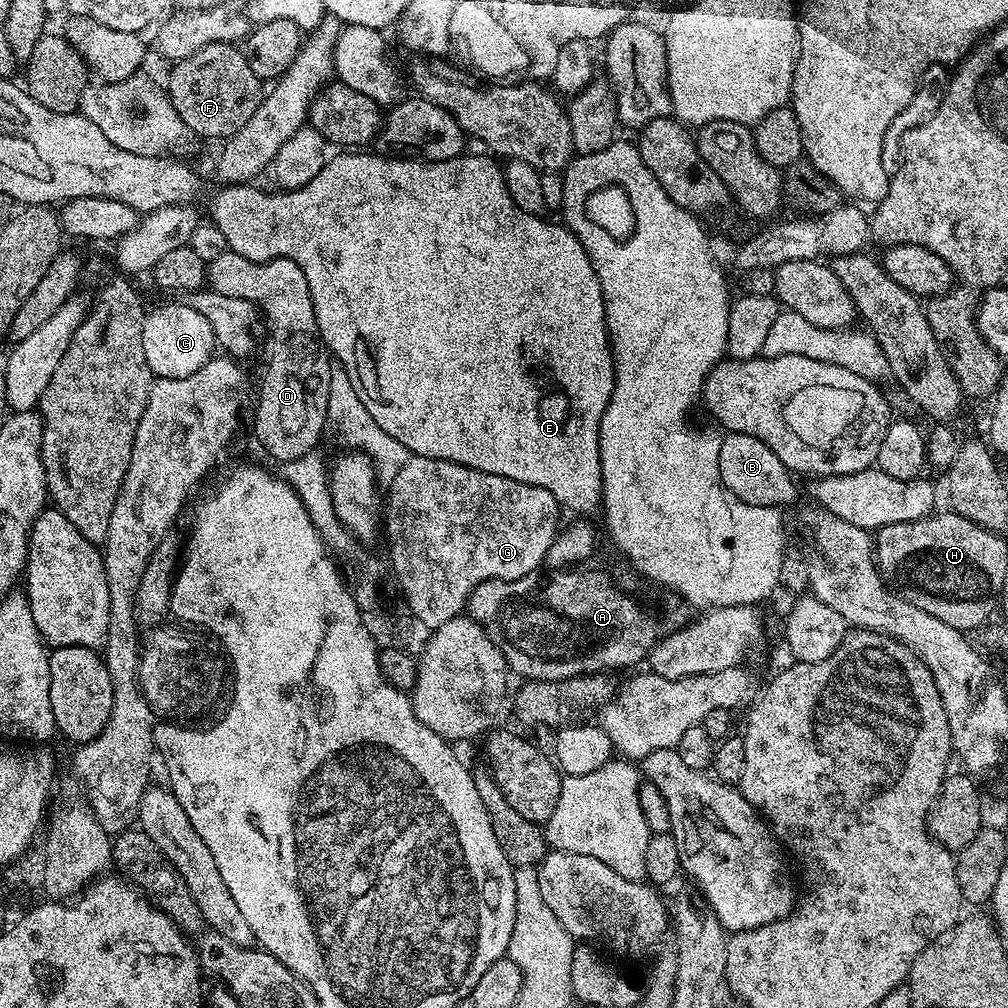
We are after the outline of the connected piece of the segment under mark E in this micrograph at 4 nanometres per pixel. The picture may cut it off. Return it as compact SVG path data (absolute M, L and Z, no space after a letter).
M344 150L339 154L341 156L334 157L333 155L328 158L318 174L310 179L310 182L292 191L276 190L273 196L267 196L264 192L252 192L248 196L248 190L250 190L248 184L224 184L220 186L220 189L213 194L212 205L208 208L209 214L212 215L213 226L211 225L211 227L215 229L220 239L229 249L244 255L250 260L259 261L264 257L280 257L282 259L292 259L298 264L299 269L305 274L307 285L310 288L310 298L313 299L317 329L325 348L334 357L335 363L340 364L346 370L346 374L350 378L350 386L354 386L354 394L358 394L362 406L366 406L366 410L370 410L370 418L374 418L374 422L378 422L378 426L382 426L382 430L386 430L386 434L390 434L390 438L398 438L398 442L402 442L402 446L406 446L409 454L458 462L462 466L470 466L474 470L482 470L486 474L498 474L502 478L510 478L514 482L526 482L530 486L542 486L546 490L550 490L550 494L554 494L554 498L559 502L561 509L568 511L569 508L572 512L578 512L574 514L579 514L581 517L591 517L591 512L595 508L597 511L604 499L602 462L600 461L600 423L602 422L602 414L606 414L610 394L616 385L616 364L612 360L612 342L608 339L608 323L604 317L602 286L598 282L598 274L594 274L594 266L590 262L582 242L578 242L576 235L563 223L551 224L550 221L543 220L545 218L543 215L522 211L510 198L508 187L502 175L501 165L499 163L496 165L495 162L497 163L497 161L491 155L471 156L471 154L465 154L442 162L434 162L433 160L421 160L419 158L382 156L372 150Z

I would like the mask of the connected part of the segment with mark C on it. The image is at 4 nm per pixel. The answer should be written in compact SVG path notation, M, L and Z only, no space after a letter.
M183 302L164 304L145 315L142 348L147 365L157 379L189 377L212 359L216 345L210 322Z

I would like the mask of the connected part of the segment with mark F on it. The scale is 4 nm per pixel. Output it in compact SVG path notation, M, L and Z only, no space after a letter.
M236 44L202 46L198 54L190 54L190 58L175 61L171 68L166 91L174 110L178 110L178 118L182 118L193 137L205 136L208 140L223 142L238 130L242 130L242 126L246 126L250 118L254 118L254 110L258 110L262 99L262 81L256 77L254 70L250 70L243 51Z

